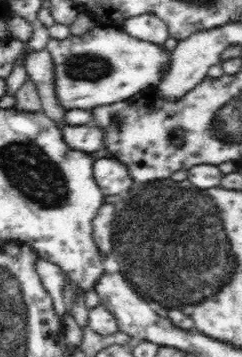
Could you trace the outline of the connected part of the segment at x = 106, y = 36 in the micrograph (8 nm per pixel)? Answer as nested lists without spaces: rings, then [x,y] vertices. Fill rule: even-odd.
[[[98,25],[83,36],[69,35],[65,40],[51,39],[48,45],[55,68],[55,96],[60,106],[71,109],[91,110],[97,105],[106,105],[127,99],[143,89],[158,88],[164,79],[163,72],[170,66],[171,53],[162,46],[138,40],[119,27]]]

